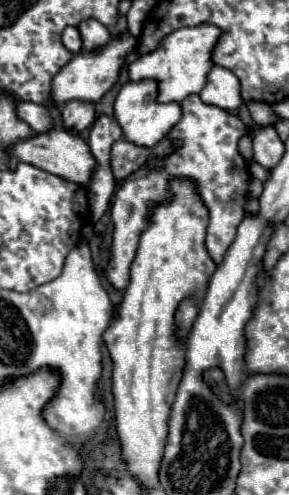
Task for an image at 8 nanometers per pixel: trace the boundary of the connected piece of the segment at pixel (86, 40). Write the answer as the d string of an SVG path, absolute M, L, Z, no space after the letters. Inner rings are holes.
M85 19L79 23L79 31L83 37L83 51L95 51L95 47L103 47L107 39L111 39L107 27L97 19Z

